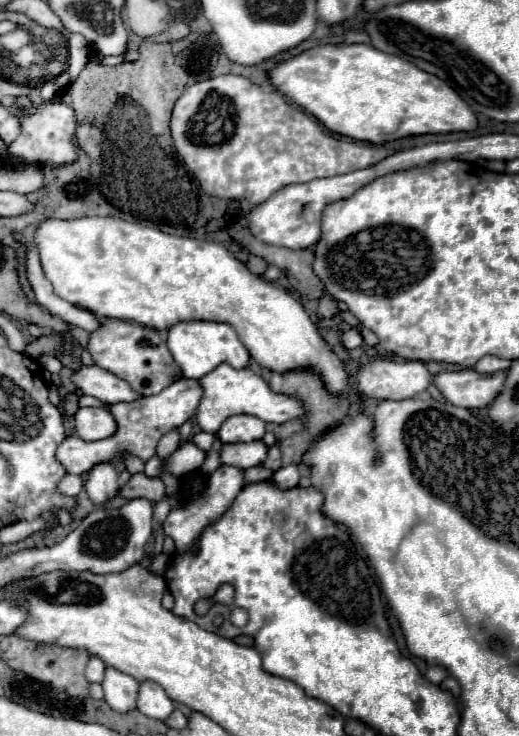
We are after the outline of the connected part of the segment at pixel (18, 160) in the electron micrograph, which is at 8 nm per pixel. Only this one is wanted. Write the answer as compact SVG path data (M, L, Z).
M59 99L45 101L41 105L29 105L21 109L19 121L21 121L19 137L7 143L7 159L5 159L7 167L27 167L27 165L45 167L47 163L51 167L63 167L77 161L79 147L73 143L73 139L79 127L79 119L71 105Z

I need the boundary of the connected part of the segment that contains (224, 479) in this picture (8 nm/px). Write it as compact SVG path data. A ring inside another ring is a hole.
M221 465L221 467L217 467L217 471L209 477L207 489L205 489L205 493L203 493L199 499L183 505L183 507L179 507L179 509L171 509L171 513L167 515L167 519L165 519L165 523L163 523L163 533L175 541L177 553L195 551L193 545L195 545L197 537L201 535L201 531L203 531L209 523L213 523L215 519L219 519L219 517L225 513L225 509L233 503L233 499L235 499L237 493L243 489L243 485L245 485L243 469L233 467L233 465Z

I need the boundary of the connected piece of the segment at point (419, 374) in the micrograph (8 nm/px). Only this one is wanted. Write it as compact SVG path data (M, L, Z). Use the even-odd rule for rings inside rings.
M375 359L357 367L353 379L357 383L359 395L367 399L411 399L417 393L423 393L433 383L433 375L429 373L423 361L391 361L391 359Z

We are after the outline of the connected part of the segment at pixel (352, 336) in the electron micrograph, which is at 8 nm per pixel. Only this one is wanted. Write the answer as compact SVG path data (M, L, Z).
M349 329L349 331L345 331L341 339L343 339L343 345L345 345L347 349L355 349L355 347L361 347L361 345L363 345L363 337L359 335L357 329Z

